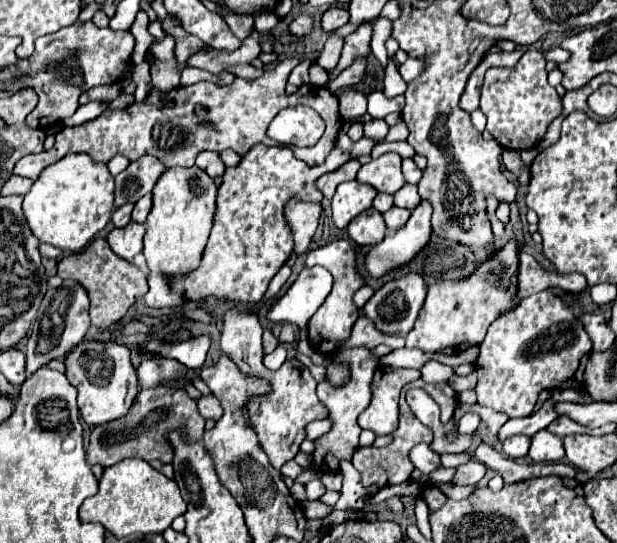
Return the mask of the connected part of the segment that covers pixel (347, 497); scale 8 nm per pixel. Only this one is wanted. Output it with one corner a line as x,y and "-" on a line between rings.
341,461
341,473
343,473
343,489
341,489
339,501
335,503
335,509
361,511
363,509
361,497
367,493
375,493
377,489
363,489
359,481
359,473
349,461

